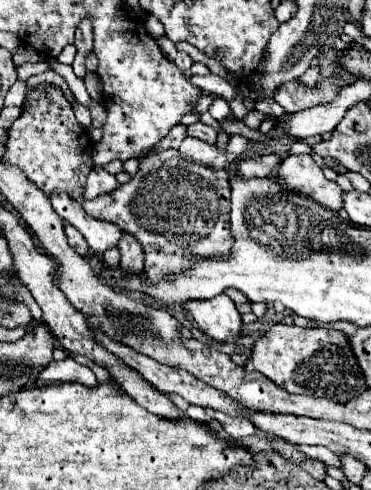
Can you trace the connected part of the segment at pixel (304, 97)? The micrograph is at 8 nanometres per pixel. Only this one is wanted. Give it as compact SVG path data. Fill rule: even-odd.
M342 77L324 81L320 87L304 87L298 81L290 81L274 93L274 101L280 103L286 109L286 113L296 113L320 103L332 101L338 95L340 87L344 87Z

